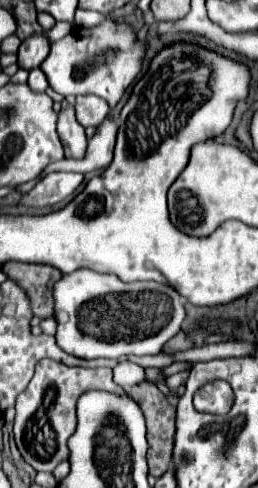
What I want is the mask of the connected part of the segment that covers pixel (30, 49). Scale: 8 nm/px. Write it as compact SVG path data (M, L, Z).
M41 32L41 34L33 34L33 36L29 36L29 38L25 38L23 42L21 42L21 46L19 46L19 52L17 52L17 56L19 56L19 66L21 68L25 68L25 70L33 70L33 68L37 68L37 66L41 66L41 62L47 58L47 54L49 54L49 46L51 46L51 42L49 42L49 38L45 36L45 32Z

